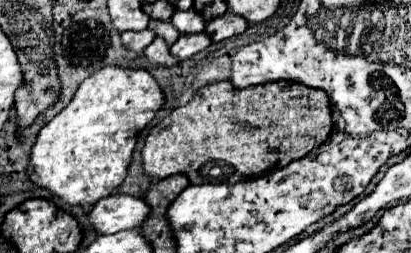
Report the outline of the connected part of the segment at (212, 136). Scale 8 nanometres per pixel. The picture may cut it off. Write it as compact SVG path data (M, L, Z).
M218 81L202 87L188 105L174 109L164 121L150 129L142 149L142 163L146 159L146 175L160 179L184 173L192 185L236 183L242 177L254 177L268 169L286 167L288 163L302 159L312 149L320 147L332 129L334 123L330 115L330 101L322 89L312 89L294 81L274 81L236 89L230 81Z

